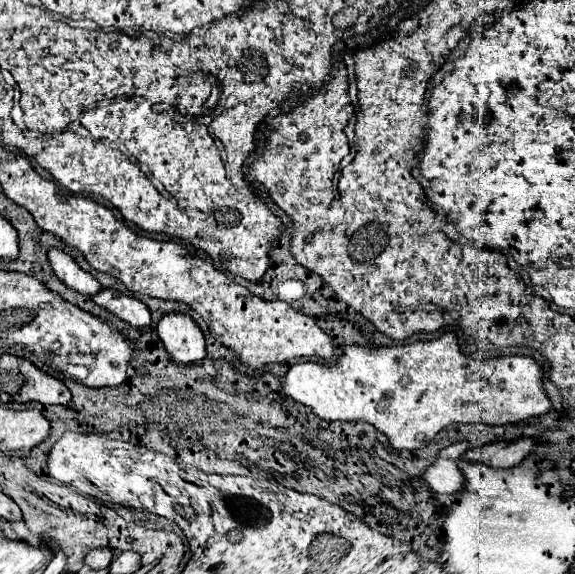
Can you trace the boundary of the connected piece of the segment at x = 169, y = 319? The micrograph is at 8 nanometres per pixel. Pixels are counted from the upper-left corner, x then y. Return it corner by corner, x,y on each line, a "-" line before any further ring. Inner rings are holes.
164,314
158,322
158,336
178,364
192,364
204,358
204,334
188,314

